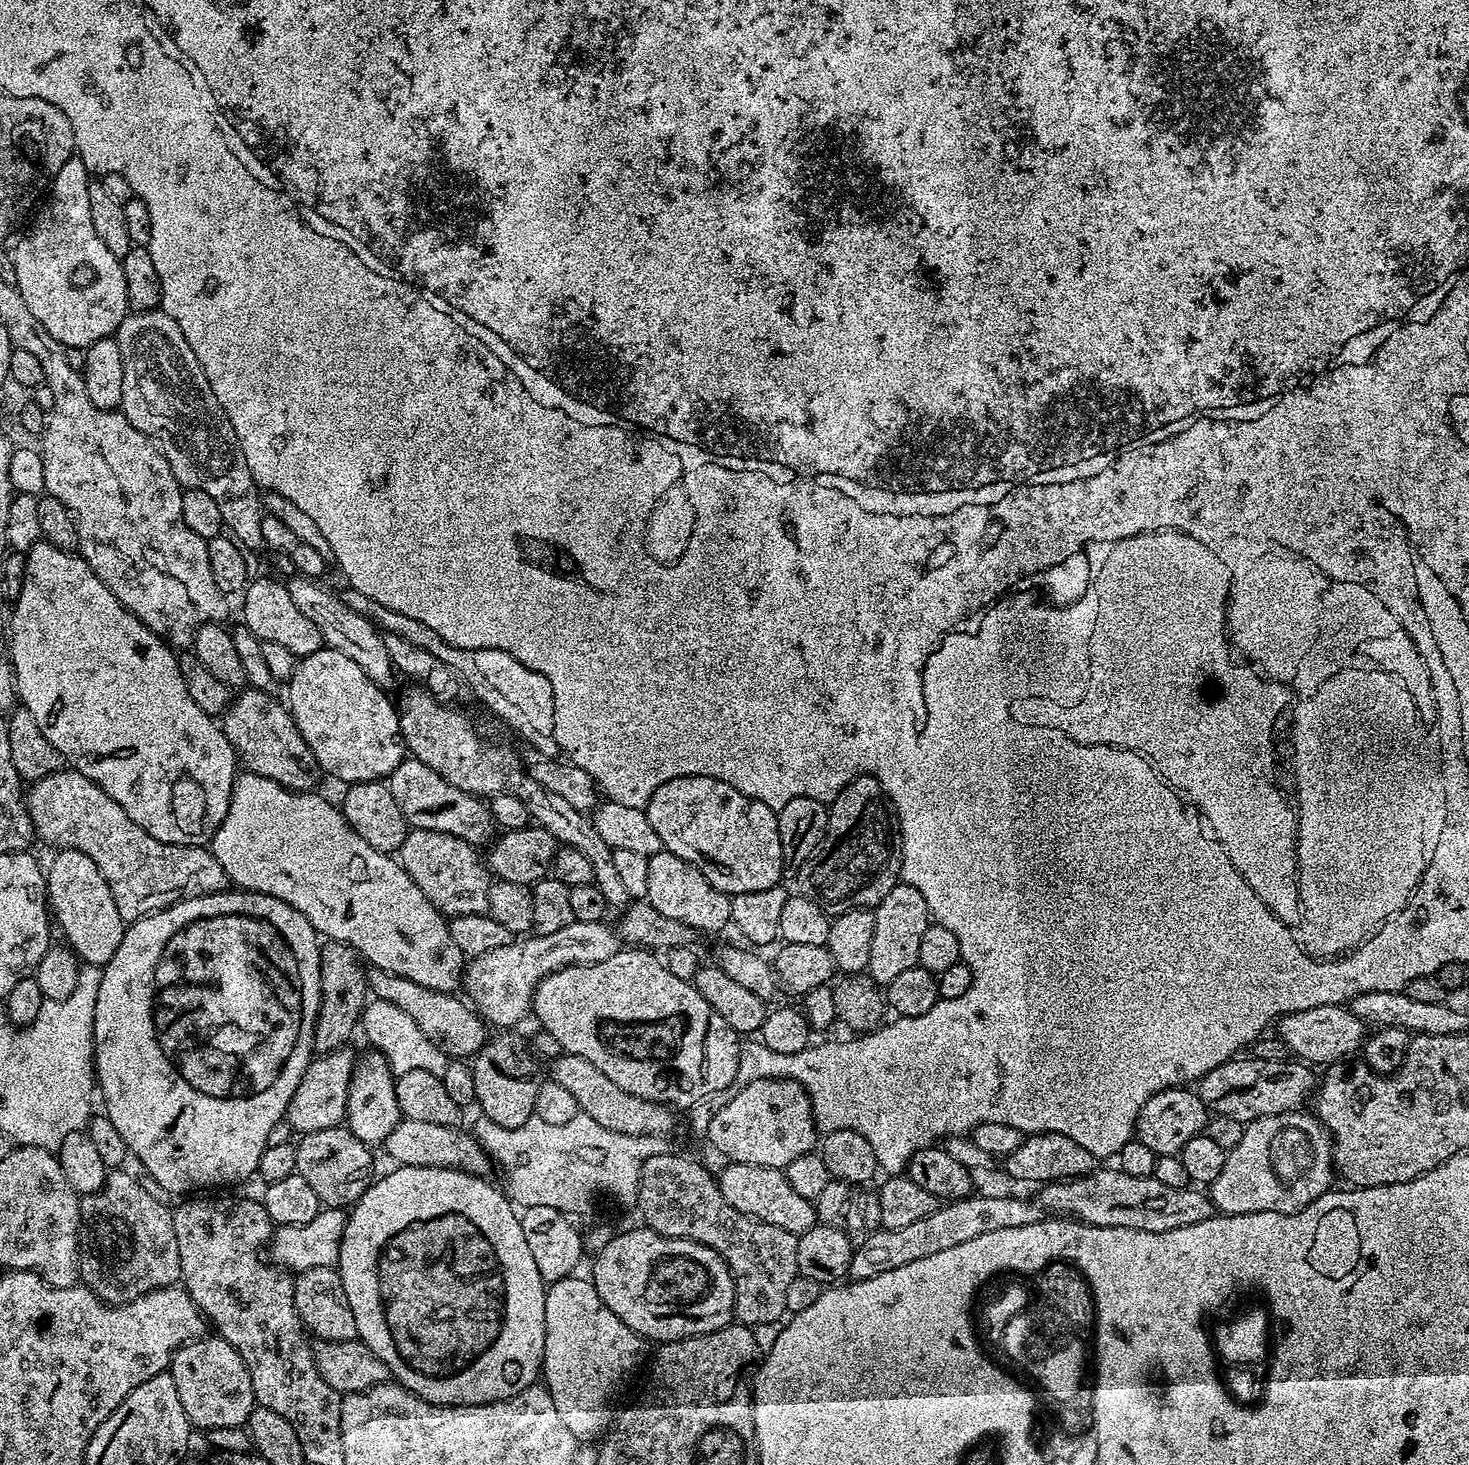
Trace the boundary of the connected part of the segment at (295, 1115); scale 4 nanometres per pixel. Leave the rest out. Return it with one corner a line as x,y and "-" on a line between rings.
341,1046
333,1052
317,1055
309,1064
294,1098
290,1098
286,1121
293,1133
303,1134
314,1130
339,1128
345,1123
348,1115
348,1082
354,1067
354,1055
351,1047

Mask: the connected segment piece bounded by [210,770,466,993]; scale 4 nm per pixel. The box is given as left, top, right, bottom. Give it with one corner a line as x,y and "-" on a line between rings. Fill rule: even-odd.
247,770
241,771
232,781
232,797
226,818
220,823
210,841
210,850
214,854
214,858
218,858
222,870
226,870
229,881
237,889
261,892
294,906
294,910
301,912
321,937
337,940
350,946
356,951
357,956
363,958
367,963
369,960
369,965
372,968
380,968
384,972
393,972
396,976
410,978
410,982
418,982
418,986
426,986
430,990
455,993
462,984
466,957
462,954
462,950
458,950
454,938
450,938
448,920
425,898
422,890
418,890
414,878
410,878
410,874
406,874
399,859
393,858
389,853
374,850
370,846
370,842
365,842
359,834
354,834
350,822
346,822
343,811
337,805
335,808
330,801
323,800
322,797
316,795
315,791
294,792
291,788
282,786
270,778
264,778

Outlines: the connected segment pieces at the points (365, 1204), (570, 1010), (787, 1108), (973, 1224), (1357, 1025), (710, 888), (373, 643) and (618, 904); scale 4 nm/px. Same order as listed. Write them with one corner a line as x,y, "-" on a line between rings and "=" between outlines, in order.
396,1166
391,1169
384,1177
377,1179
368,1185
368,1188
360,1196
355,1204
351,1205
347,1213
348,1224
344,1228
342,1238
342,1250
340,1251
340,1262
338,1271
342,1278
342,1286
346,1290
346,1299
350,1302
350,1310
354,1310
354,1322
356,1323
356,1334
360,1343
365,1344
380,1361
388,1367
391,1379
399,1384
401,1388
407,1388
415,1396
421,1396
431,1404
442,1404
445,1406
459,1406
461,1404
492,1404
495,1400
509,1400
511,1396
516,1396
522,1390
533,1387
537,1383
538,1377
542,1372
544,1362
544,1343
546,1342
546,1298
544,1297
546,1285
542,1274
538,1274
538,1266
530,1254
530,1246
526,1246
526,1234
522,1234
522,1226
517,1209
511,1199
503,1191
500,1192
491,1184
491,1179
483,1176
471,1176
468,1172
460,1172
457,1168
431,1168
430,1166
=
622,950
614,958
606,958
606,962
575,964
550,974
536,987
531,1015
536,1016
543,1031
558,1038
567,1055
586,1058
610,1082
643,1100
686,1110
702,1094
714,1090
727,1093
736,1084
741,1037
726,1026
719,1014
714,1014
710,1002
698,994
695,983
674,978
651,951
=
752,1080
737,1087
712,1115
706,1139
725,1156
725,1161
782,1170
794,1158
802,1158
817,1147
818,1122
812,1113
812,1100
798,1081
=
973,1194
965,1200
941,1203
926,1218
910,1222
910,1226
885,1228
869,1231
864,1241
852,1250
852,1261
848,1276
852,1280
874,1278
886,1270
898,1270
906,1262
918,1262
918,1258
930,1258
950,1246
961,1242
970,1242
982,1234
991,1234
994,1230
1010,1230
1014,1226
1030,1226
1042,1219
1042,1209
1035,1199
1023,1200
1020,1196
979,1196
=
1323,1004
1310,1010
1287,1012
1280,1017
1278,1027
1278,1036
1291,1048
1291,1055
1309,1066
1339,1065
1352,1058
1347,1056
1352,1056
1355,1052
1357,1055
1363,1049
1366,1039
1366,1025
1352,1013
1351,1007
1343,1004
=
663,851
648,857
646,890
647,901
654,906
654,910
658,910
658,914
666,914
666,918
674,918
674,922
682,922
696,929
697,933
720,932
732,923
732,897
718,891
690,862
669,852
=
299,574
293,577
293,580
287,581
290,599
306,618
310,618
310,622
314,622
314,626
318,626
325,645
346,654
346,658
358,662
366,678
370,678
378,687
387,689
392,676
394,677
394,669
390,662
390,654
386,654
386,646
380,630
365,616
350,610
350,606
346,606
337,593
335,596
334,593
327,592
320,582
=
524,770
509,771
506,776
506,788
526,806
529,817
556,839
557,845
577,848
588,859
592,867
593,881
602,890
602,898
606,898
609,909
623,910
628,907
630,903
628,895
623,883
619,881
614,867
613,849
606,846
606,841
599,837
598,830
594,830
591,819
585,813
574,810
574,806
570,806
570,802
564,801
558,794
553,794
551,790
546,790
546,786
534,782
534,778
530,778
527,771

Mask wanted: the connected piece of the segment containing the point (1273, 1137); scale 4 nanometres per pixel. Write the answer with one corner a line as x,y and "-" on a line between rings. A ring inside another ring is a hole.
1293,1110
1245,1124
1242,1142
1227,1149
1226,1166
1210,1186
1217,1213
1237,1216
1247,1212
1294,1214
1333,1187
1332,1135
1308,1110

